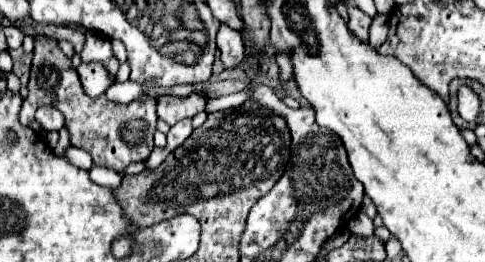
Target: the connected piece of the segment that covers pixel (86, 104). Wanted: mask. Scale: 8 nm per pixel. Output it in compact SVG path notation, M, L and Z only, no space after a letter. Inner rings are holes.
M35 36L33 66L29 76L29 96L23 102L19 120L23 126L33 124L35 110L43 104L57 106L65 116L65 128L71 136L71 146L77 146L91 154L95 166L113 168L123 174L123 170L137 160L147 160L153 150L153 132L157 124L155 98L137 100L131 104L115 104L103 98L103 106L97 106L95 98L89 98L79 86L79 76L71 66L71 60L61 52L59 42L49 36ZM121 130L121 136L119 136Z

